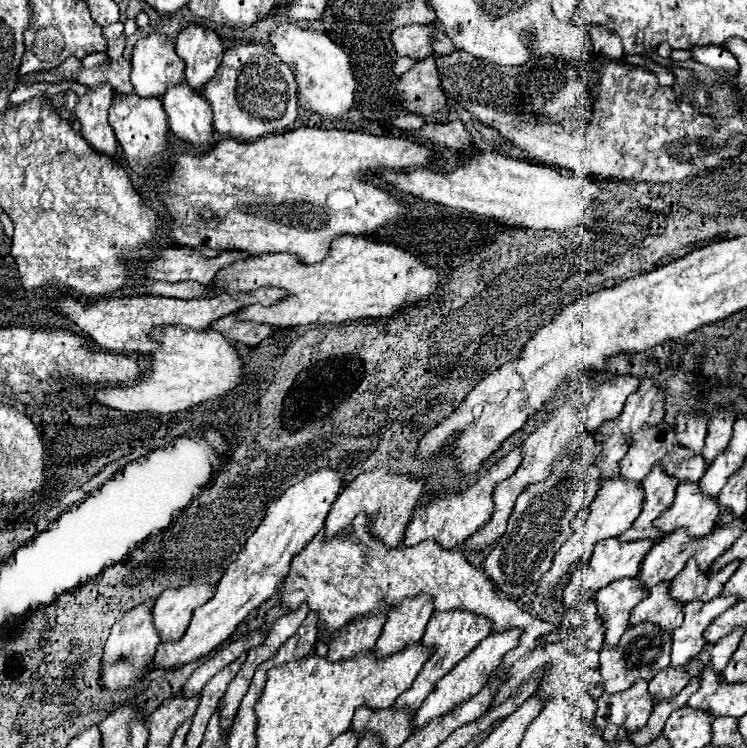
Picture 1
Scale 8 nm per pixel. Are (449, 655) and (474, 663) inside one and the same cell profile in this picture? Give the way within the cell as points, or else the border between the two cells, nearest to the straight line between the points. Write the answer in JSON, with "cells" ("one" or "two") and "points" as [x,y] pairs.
{"cells":"two","points":[[438,681],[458,665],[466,655],[469,655],[470,651],[473,651],[474,647],[477,647],[482,639],[486,638]]}

